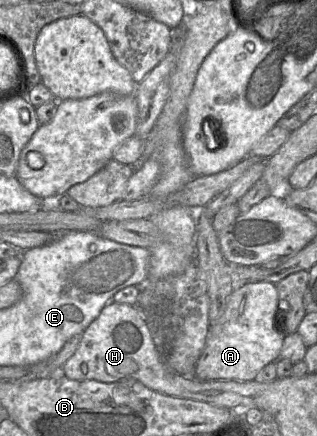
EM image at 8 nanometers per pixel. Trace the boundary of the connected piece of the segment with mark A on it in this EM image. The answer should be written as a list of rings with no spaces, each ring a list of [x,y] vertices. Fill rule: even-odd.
[[[237,284],[223,315],[209,326],[205,347],[194,368],[194,378],[201,381],[252,381],[265,366],[280,359],[284,337],[279,325],[276,284]]]

